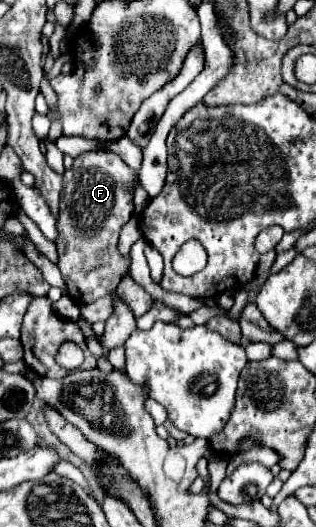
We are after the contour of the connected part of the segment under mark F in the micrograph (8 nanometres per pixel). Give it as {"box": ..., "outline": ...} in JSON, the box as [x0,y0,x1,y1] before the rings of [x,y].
{"box":[56,151,136,305],"outline":[[[96,151],[74,159],[74,167],[64,173],[60,213],[56,221],[58,269],[66,279],[70,299],[78,305],[92,303],[112,293],[130,269],[130,259],[118,253],[118,235],[134,211],[136,171],[116,153]]]}

